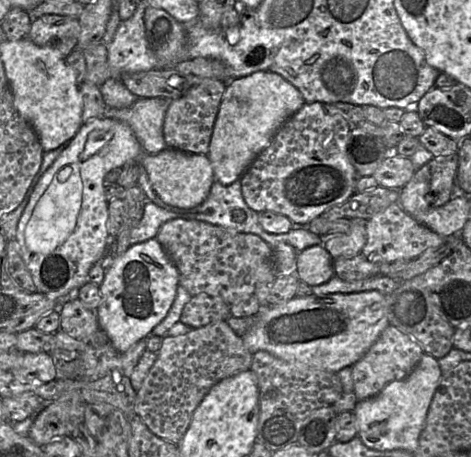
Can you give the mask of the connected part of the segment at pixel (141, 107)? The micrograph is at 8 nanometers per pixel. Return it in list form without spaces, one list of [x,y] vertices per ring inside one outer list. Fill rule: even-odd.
[[[139,98],[127,108],[106,106],[103,117],[128,124],[143,150],[158,154],[167,148],[163,136],[164,117],[171,100],[166,98]]]

